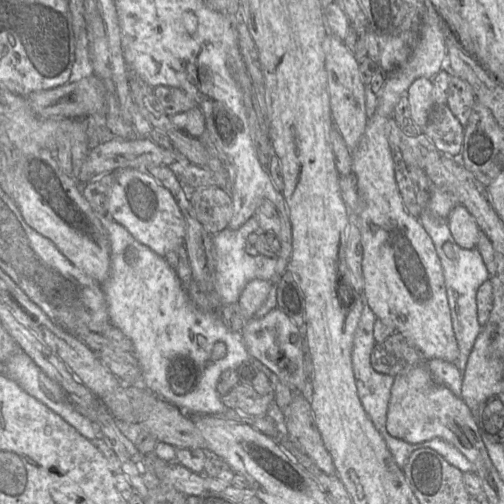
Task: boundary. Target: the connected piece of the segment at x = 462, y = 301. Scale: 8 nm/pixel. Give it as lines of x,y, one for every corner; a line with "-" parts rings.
407,166
407,170
415,187
417,203
421,207
421,214
418,219
430,236
442,266
453,330
459,348
456,365
464,373
469,355
482,330
477,319
477,290
488,280
489,274
482,256
476,248
466,250
455,243
449,230
448,219
436,217
424,209
428,200
428,190
432,185
424,170
415,166

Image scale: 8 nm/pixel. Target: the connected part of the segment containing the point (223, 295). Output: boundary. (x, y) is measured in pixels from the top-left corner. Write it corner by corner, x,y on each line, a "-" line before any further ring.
253,215
236,230
226,228
212,235
215,256
214,290
221,300
221,305
237,303
250,280
266,280
270,282
272,291
282,276
276,272
277,258
270,258
261,254
252,256
246,252
245,246
248,235
257,231
261,231
261,229
256,216

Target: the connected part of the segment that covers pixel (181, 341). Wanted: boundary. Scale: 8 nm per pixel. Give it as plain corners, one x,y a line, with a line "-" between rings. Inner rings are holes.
113,219
103,220
110,243
111,267
109,276
101,287
106,297
111,324
120,329
133,344
133,353
141,367
141,384
158,398
192,415
222,414
227,409
232,409
222,404
217,383
224,371
236,370
241,363
250,359
241,332
229,330
216,312
200,310
190,300
181,280
165,257
138,242
125,227
-
217,342
225,344
226,354
221,359
212,360
212,350
-
179,357
189,358
198,373
196,386
184,395
175,394
168,382
168,367
174,358

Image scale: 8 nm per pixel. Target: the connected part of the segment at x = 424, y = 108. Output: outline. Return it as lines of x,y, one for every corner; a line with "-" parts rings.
420,77
415,79
407,90
411,118
420,129
424,128
429,114
435,106
432,79

